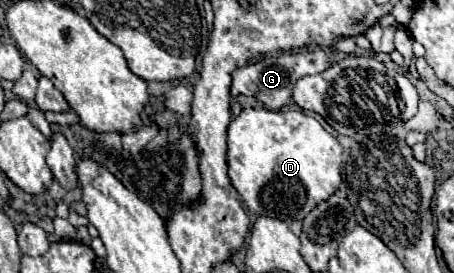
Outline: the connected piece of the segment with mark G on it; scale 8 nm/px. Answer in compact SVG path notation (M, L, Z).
M322 49L294 51L294 53L270 53L270 55L262 57L260 61L254 61L246 67L240 67L240 69L236 69L236 73L232 73L230 103L234 103L238 95L254 95L258 101L268 105L268 109L282 109L290 101L292 87L300 77L322 73L330 65L332 63Z

